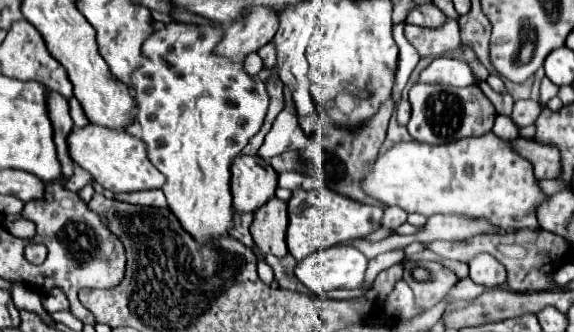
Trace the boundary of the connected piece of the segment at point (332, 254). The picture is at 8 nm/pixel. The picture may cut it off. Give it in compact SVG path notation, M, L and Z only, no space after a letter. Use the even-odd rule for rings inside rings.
M336 245L328 251L308 255L304 261L300 261L296 265L294 273L310 291L324 297L332 289L360 289L360 287L366 287L366 291L370 291L372 285L364 283L366 267L368 267L368 259L358 249L354 249L352 245Z

